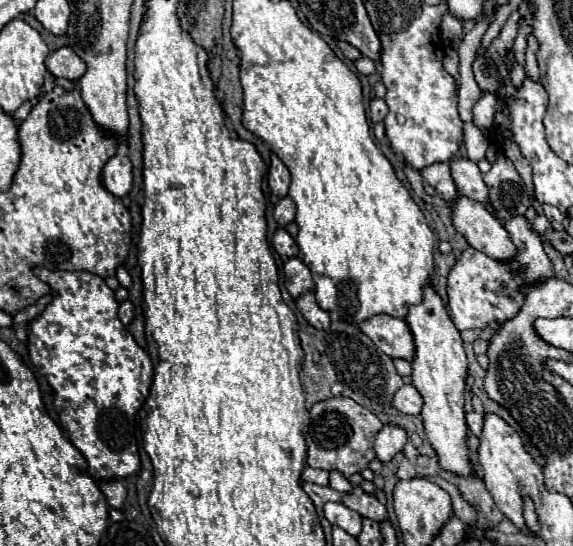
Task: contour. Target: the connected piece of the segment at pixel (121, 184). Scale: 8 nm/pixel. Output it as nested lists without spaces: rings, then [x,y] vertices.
[[[115,154],[101,172],[101,182],[103,186],[117,198],[129,194],[131,190],[131,162],[125,154]]]

